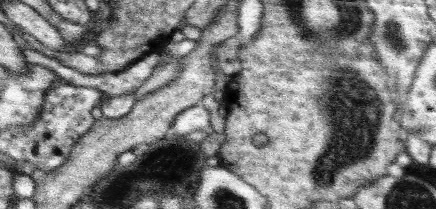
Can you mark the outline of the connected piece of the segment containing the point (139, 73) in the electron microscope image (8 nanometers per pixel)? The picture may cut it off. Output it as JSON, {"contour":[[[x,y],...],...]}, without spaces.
{"contour":[[[153,47],[138,61],[129,63],[124,69],[108,72],[102,76],[94,74],[82,74],[74,68],[62,64],[57,58],[46,56],[34,49],[21,49],[24,59],[29,64],[38,64],[60,74],[67,83],[75,86],[96,88],[103,91],[109,97],[135,92],[153,72],[153,68],[160,62],[160,54],[157,47]]]}

